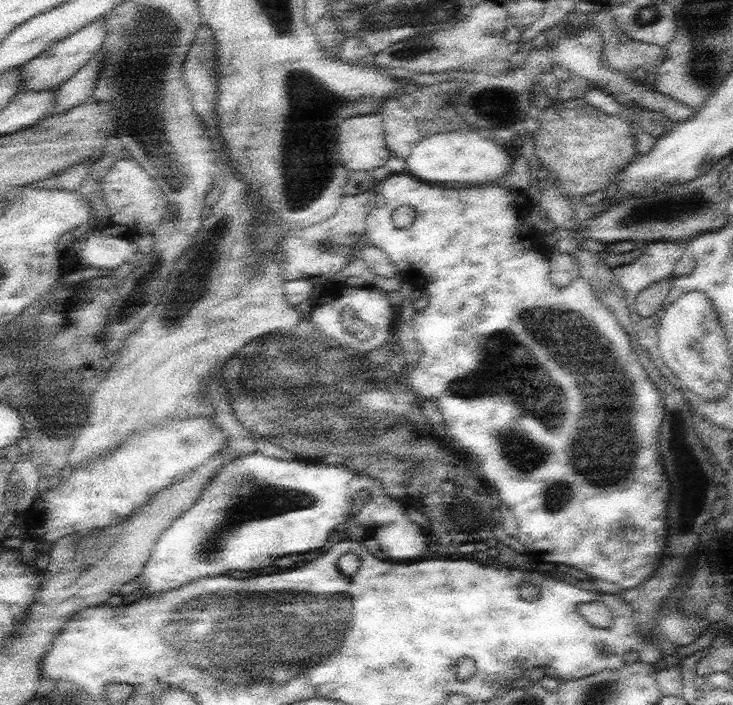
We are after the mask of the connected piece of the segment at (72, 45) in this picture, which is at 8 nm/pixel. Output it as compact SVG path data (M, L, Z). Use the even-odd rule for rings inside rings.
M96 19L75 32L69 37L63 38L54 46L48 47L41 55L29 60L21 67L23 78L22 89L31 91L48 90L59 87L63 82L72 78L94 55L102 48L108 25L104 19Z

